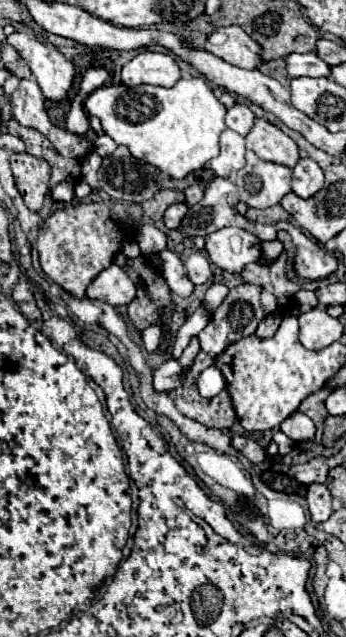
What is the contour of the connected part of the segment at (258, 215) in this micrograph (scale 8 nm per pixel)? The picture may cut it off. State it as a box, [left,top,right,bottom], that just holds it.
[246,205,290,225]

